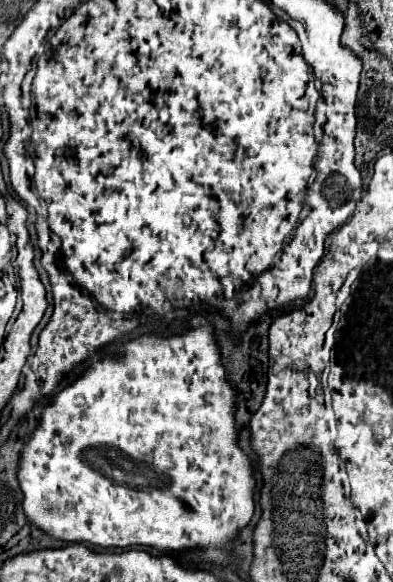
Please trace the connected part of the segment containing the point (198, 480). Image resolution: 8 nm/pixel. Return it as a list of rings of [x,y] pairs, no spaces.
[[[202,317],[190,321],[192,329],[186,335],[178,337],[154,337],[144,335],[136,339],[136,345],[124,343],[122,359],[102,359],[94,363],[84,377],[76,379],[72,385],[62,389],[52,403],[44,409],[42,419],[30,441],[22,451],[22,465],[18,471],[20,487],[24,491],[24,513],[26,517],[46,531],[54,539],[62,541],[86,541],[90,545],[100,547],[130,547],[130,545],[144,545],[154,547],[160,551],[182,551],[182,549],[204,549],[198,561],[214,561],[224,563],[224,553],[232,549],[232,541],[236,533],[248,525],[254,513],[252,489],[254,477],[250,461],[242,455],[240,447],[236,445],[236,427],[234,427],[234,389],[224,381],[224,369],[220,367],[220,349],[214,339],[214,329]]]

